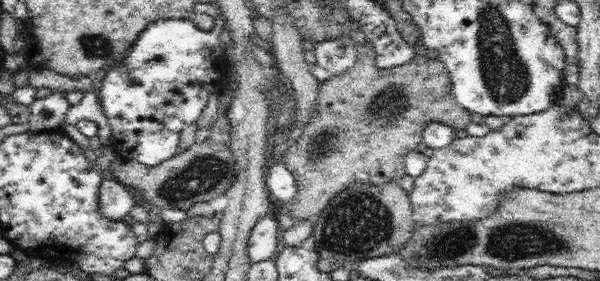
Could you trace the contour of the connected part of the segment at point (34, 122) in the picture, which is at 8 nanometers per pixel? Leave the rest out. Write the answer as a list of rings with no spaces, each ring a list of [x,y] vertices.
[[[54,91],[44,98],[33,100],[27,109],[18,112],[18,118],[27,121],[33,133],[46,129],[58,130],[69,108],[65,95]]]

